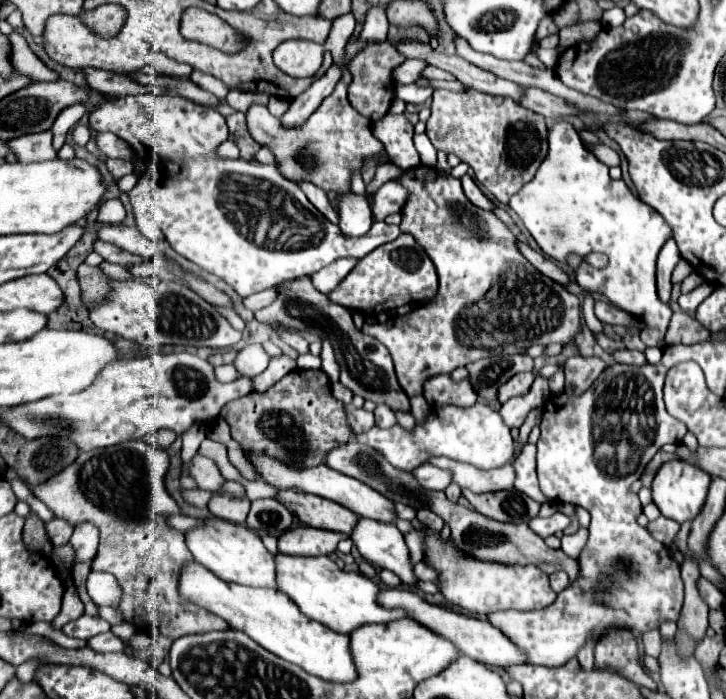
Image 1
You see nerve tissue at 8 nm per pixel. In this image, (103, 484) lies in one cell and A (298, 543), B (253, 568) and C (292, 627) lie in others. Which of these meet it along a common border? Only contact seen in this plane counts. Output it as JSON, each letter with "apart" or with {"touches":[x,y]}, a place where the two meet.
{"A":"apart","B":{"touches":[188,547]},"C":{"touches":[194,602]}}

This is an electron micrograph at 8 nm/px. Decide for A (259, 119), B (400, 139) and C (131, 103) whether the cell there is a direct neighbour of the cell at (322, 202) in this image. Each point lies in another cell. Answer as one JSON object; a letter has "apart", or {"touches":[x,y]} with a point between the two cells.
{"A":{"touches":[312,183]},"B":"apart","C":{"touches":[314,206]}}

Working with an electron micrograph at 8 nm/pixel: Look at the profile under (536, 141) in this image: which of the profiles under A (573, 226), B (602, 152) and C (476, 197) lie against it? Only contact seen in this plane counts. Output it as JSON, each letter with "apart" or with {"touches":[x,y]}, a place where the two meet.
{"A":{"touches":[537,169]},"B":"apart","C":{"touches":[482,188]}}

